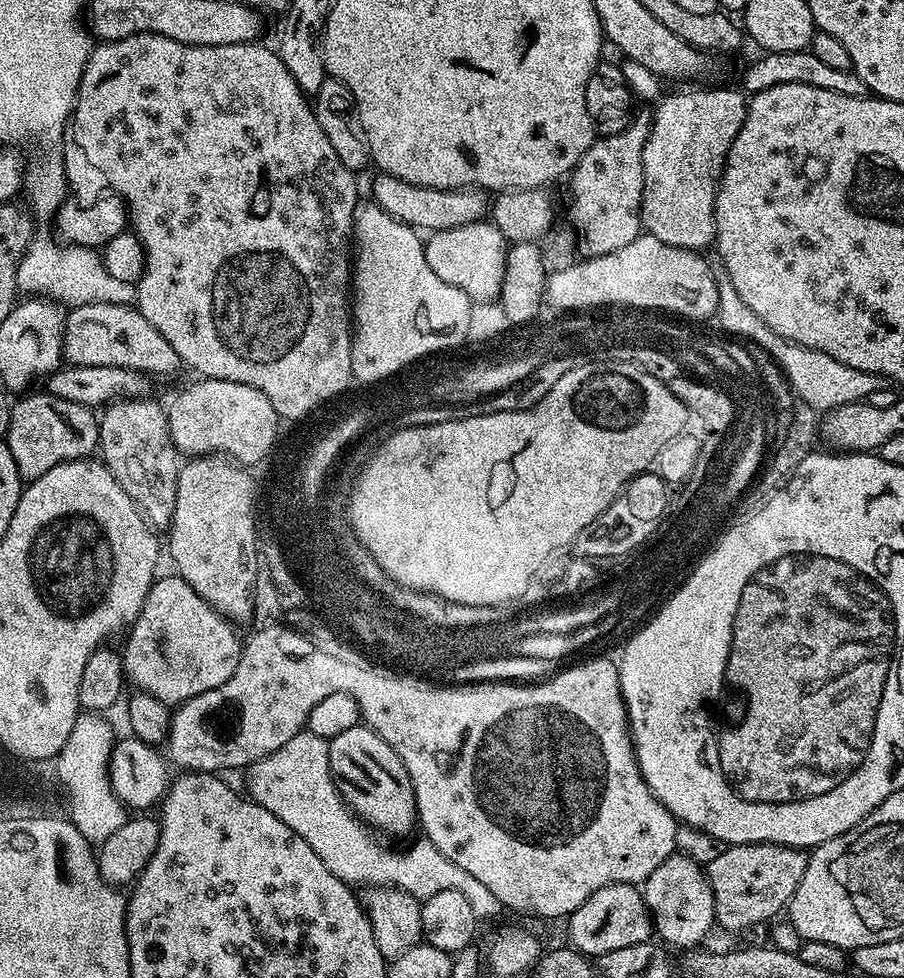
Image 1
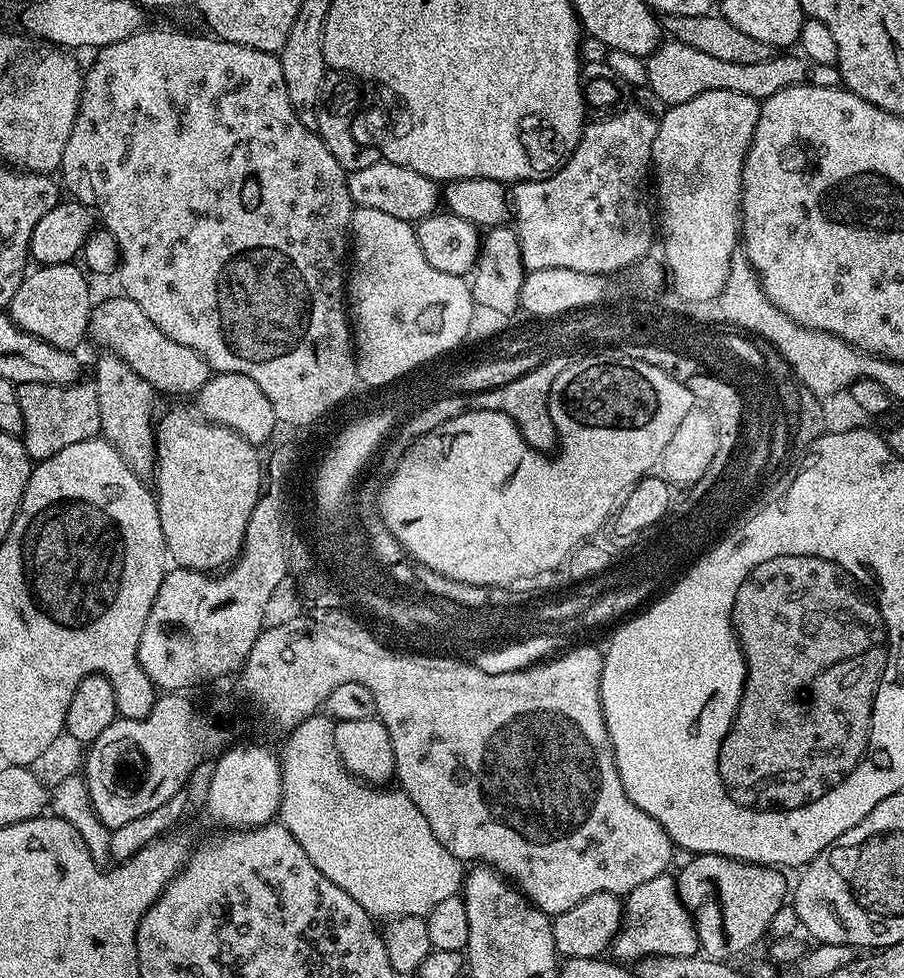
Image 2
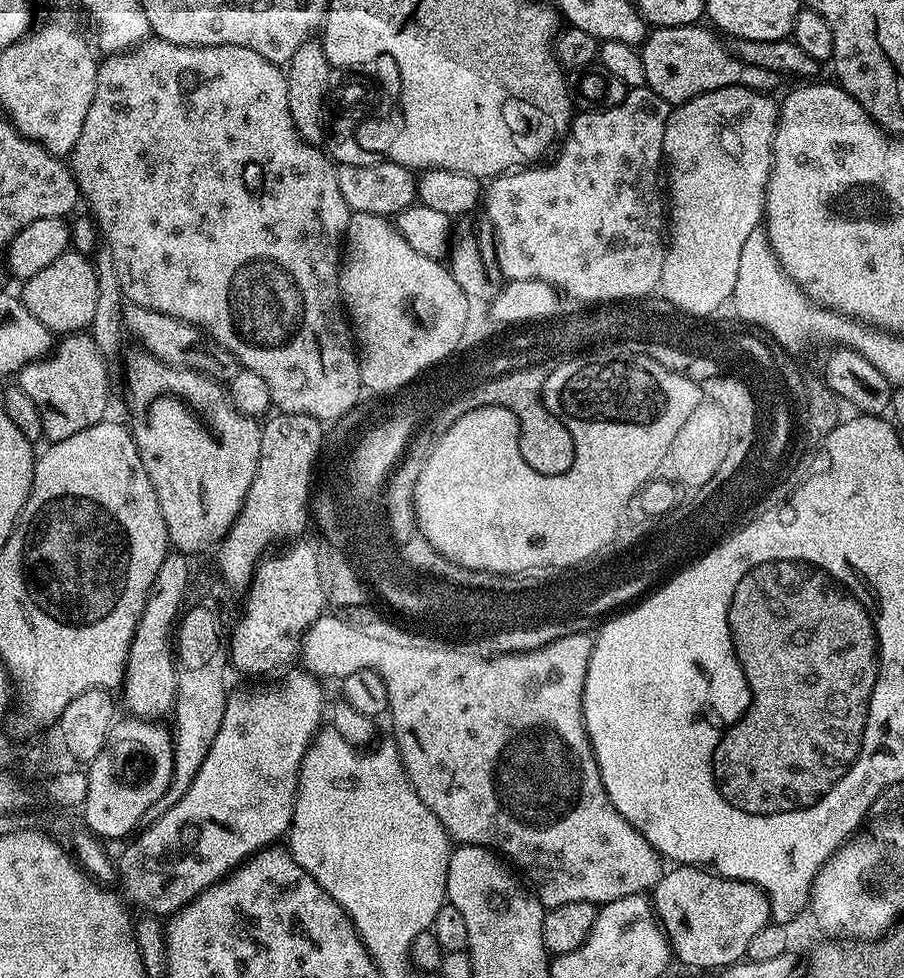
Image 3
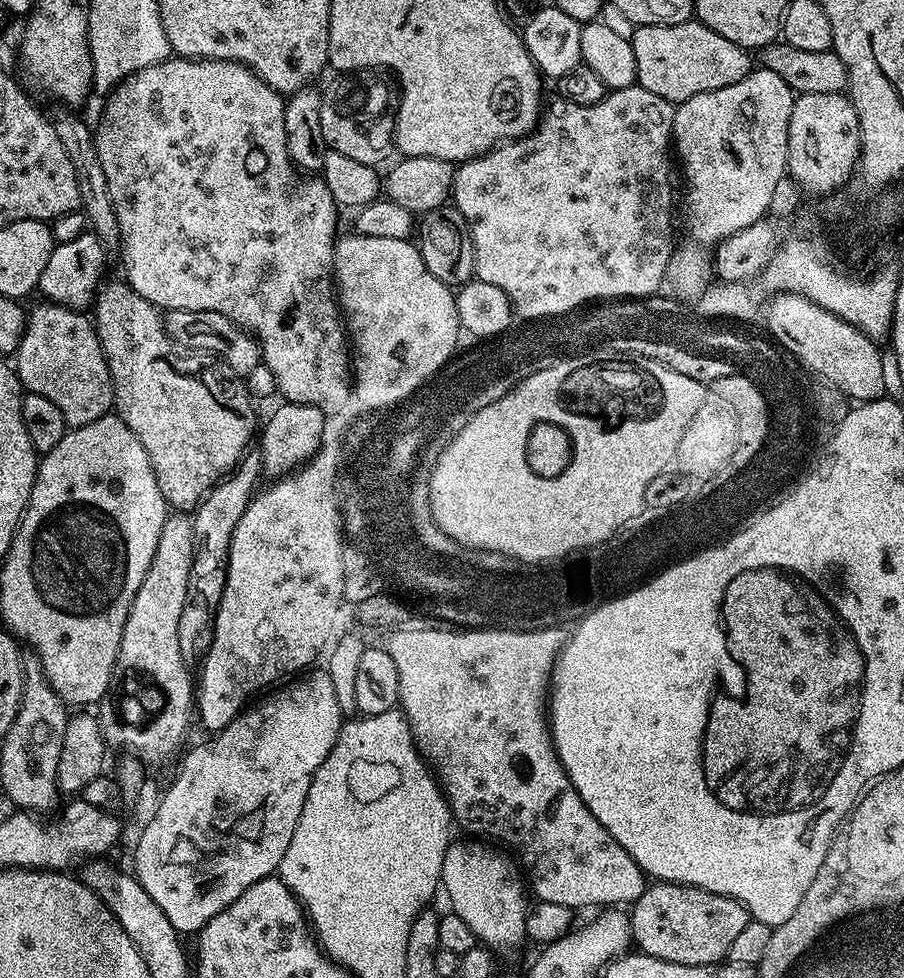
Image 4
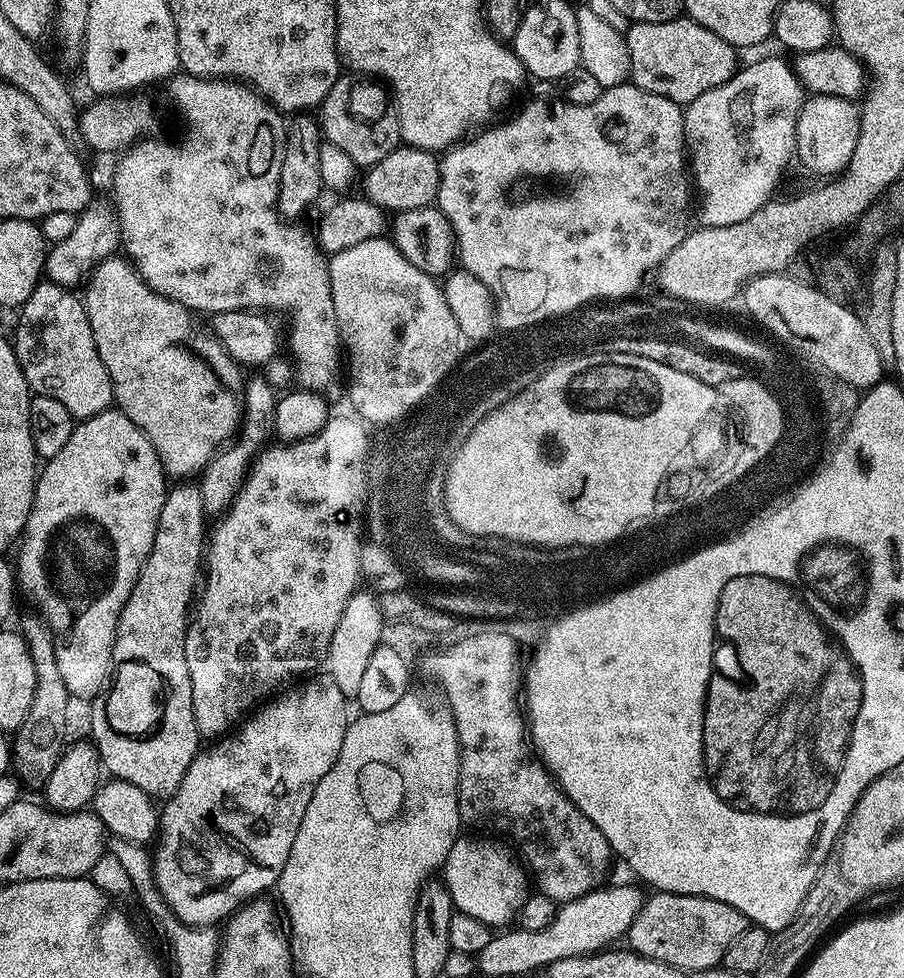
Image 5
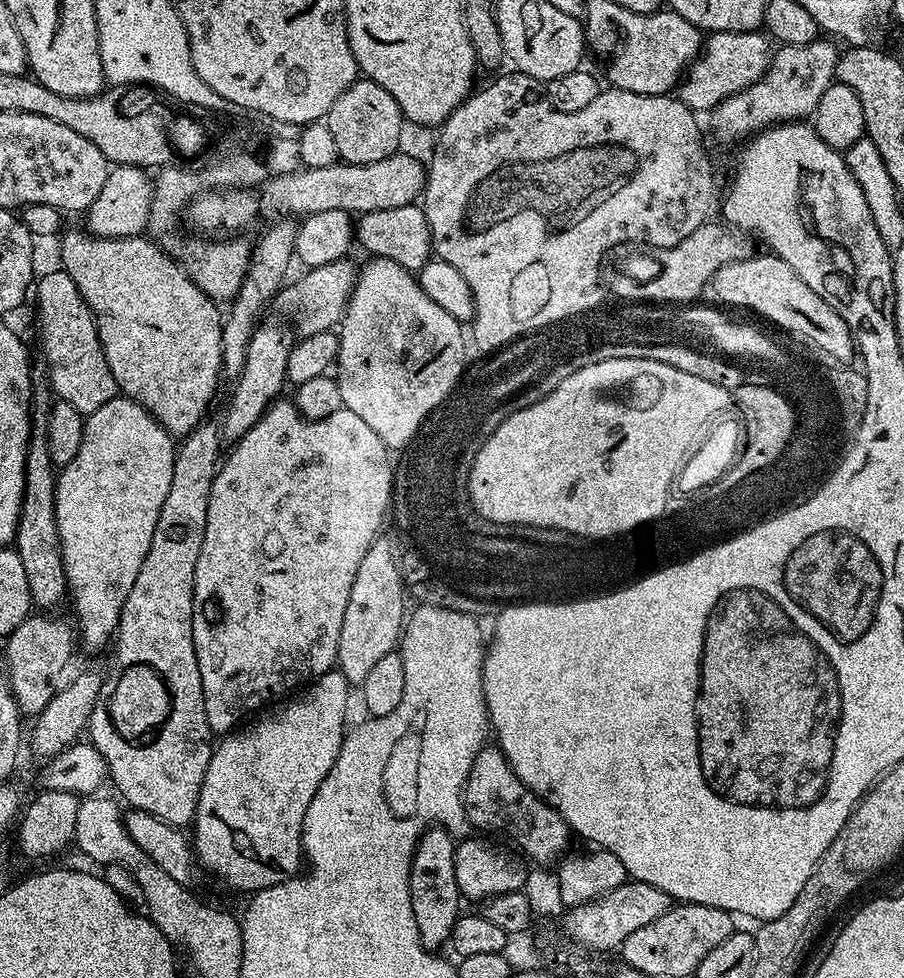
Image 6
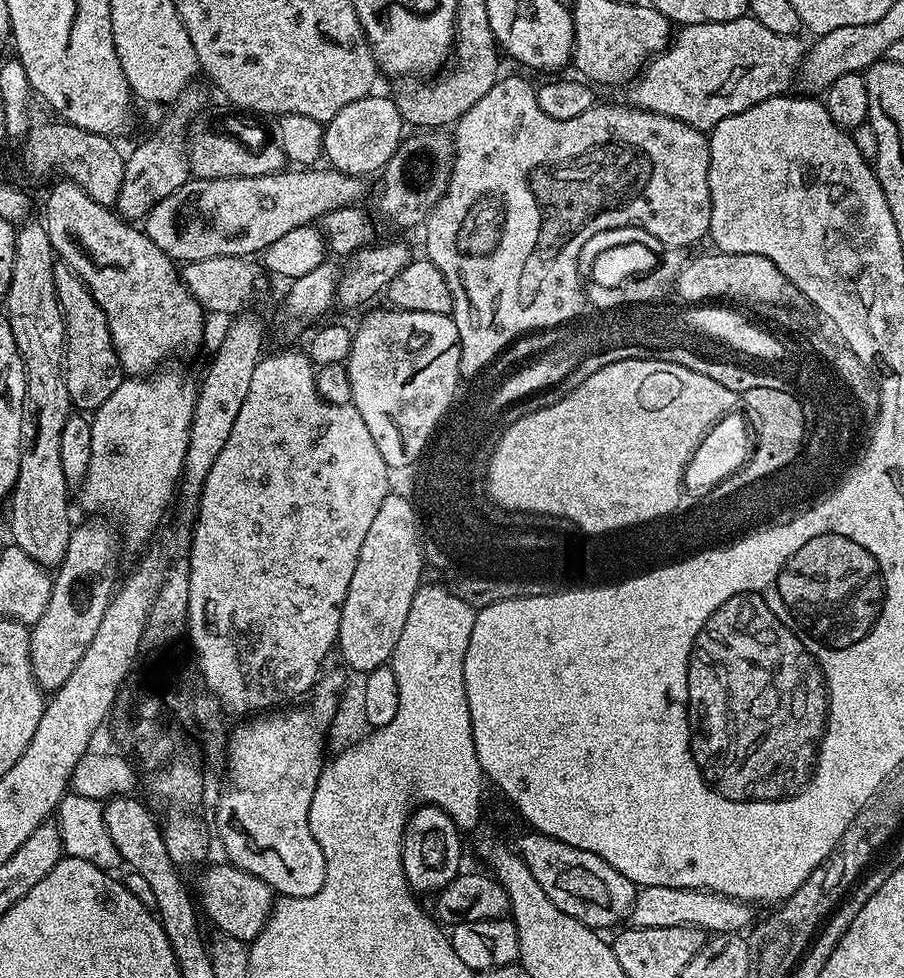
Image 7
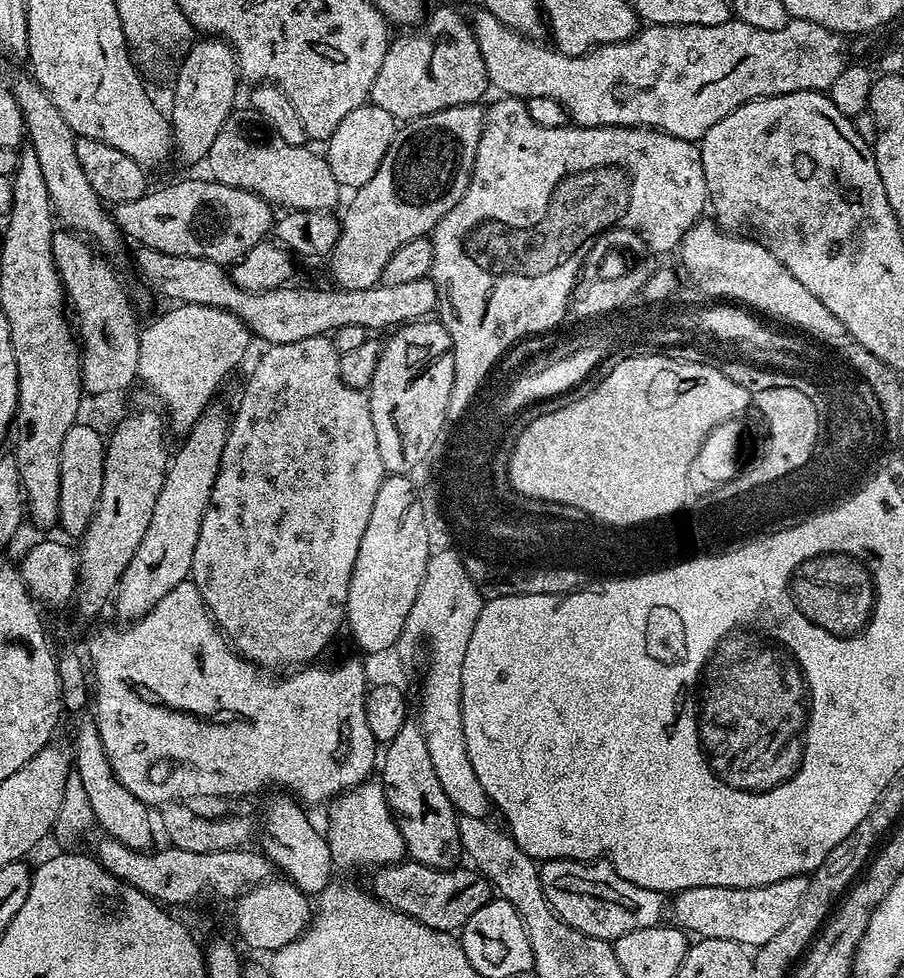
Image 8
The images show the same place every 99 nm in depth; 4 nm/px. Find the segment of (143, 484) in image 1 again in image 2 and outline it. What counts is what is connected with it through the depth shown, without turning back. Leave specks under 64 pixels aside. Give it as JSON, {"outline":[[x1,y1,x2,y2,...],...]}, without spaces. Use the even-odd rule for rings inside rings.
{"outline":[[105,351,96,360,96,393,103,439,108,440,122,454,122,458,141,478,148,478,156,470,156,430,152,416,154,390,122,358]]}

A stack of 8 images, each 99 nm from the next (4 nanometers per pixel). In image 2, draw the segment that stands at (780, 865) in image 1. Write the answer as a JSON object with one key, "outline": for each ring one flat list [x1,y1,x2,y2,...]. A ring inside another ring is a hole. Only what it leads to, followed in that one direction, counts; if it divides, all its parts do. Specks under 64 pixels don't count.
{"outline":[[696,854,691,858,688,858,688,861,686,861,685,864,681,866,680,873,675,873,674,879,676,882,676,889,680,895,680,901,682,901,684,907,687,908,694,917,696,936,700,939,700,952,703,953,705,957,708,957,712,960,728,962,732,960,731,956,740,956,744,951,747,950,747,948,754,947,755,944,763,938,764,931,766,931,767,928,771,926,772,919,774,919,775,916,779,914,780,907,782,907,784,904,784,895,786,895,787,892,789,895,790,880,788,884,787,878,783,875,787,876,783,871,781,871,781,869,774,868,770,864,747,864,741,860,731,860,725,856,719,856,718,854]]}

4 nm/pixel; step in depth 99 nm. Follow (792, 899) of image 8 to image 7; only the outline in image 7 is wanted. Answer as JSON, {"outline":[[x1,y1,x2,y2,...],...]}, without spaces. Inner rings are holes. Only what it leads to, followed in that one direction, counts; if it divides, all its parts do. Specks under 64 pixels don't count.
{"outline":[[650,886,649,888,641,887,637,891,630,920,638,928,690,926,701,928,706,934,740,934,753,927,752,907,749,901,735,900,717,892,707,892,705,888]]}

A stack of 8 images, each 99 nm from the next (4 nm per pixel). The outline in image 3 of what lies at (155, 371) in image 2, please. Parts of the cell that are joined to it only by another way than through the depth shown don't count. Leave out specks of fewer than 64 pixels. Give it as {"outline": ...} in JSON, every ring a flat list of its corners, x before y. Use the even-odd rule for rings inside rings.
{"outline":[[125,307,124,326,129,337,136,339,141,349,155,356,164,364,175,364,177,368,193,368,205,376,221,382,231,382,242,369,239,362,217,340,212,339,203,328,170,318,170,314,155,312,149,308]]}

